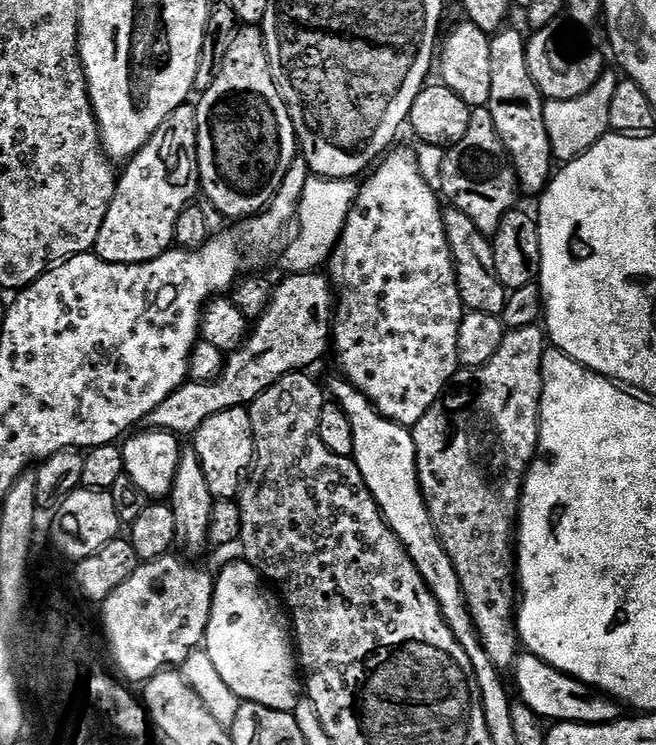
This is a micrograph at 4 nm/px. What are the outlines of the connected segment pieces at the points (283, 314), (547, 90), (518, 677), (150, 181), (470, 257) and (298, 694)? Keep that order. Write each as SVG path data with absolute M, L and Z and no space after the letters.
M319 271L297 272L283 278L285 280L281 284L275 285L268 309L255 321L244 345L225 359L224 371L216 379L207 382L185 382L177 392L170 394L170 398L166 398L166 402L162 402L162 406L158 406L148 415L146 424L149 429L174 432L181 438L191 437L198 430L198 426L206 422L206 418L214 418L214 414L222 414L222 410L250 406L283 376L308 370L311 364L318 363L327 352L329 355L334 319L334 289L327 275Z
M548 22L537 27L533 36L527 37L526 58L530 66L530 74L539 86L541 94L548 100L569 100L578 98L598 82L598 78L606 71L604 56L596 48L587 48L576 36L568 33L569 25Z
M527 650L517 655L516 663L510 669L510 675L519 703L534 710L534 714L539 716L541 721L562 724L612 724L615 720L621 719L621 705L611 696L560 672Z
M191 103L178 106L162 126L142 146L140 153L127 161L125 172L119 173L116 193L106 210L102 230L98 230L98 242L95 255L111 264L145 264L158 258L173 247L176 235L174 226L178 226L178 214L193 203L192 200L201 191L200 167L198 166L198 134L196 133L196 110Z
M448 206L443 209L443 213L446 238L450 244L450 254L456 267L458 290L460 291L460 297L462 298L465 309L470 312L481 312L482 314L500 316L504 311L506 289L502 286L502 282L498 278L498 270L494 270L494 250L492 249L491 239L484 236L482 230L478 230L478 226L474 226L474 222L470 222L470 218L466 218L466 214L462 214L462 210Z
M243 558L230 561L220 573L218 571L215 573L210 622L202 648L210 654L210 662L214 662L218 674L222 674L222 682L226 682L230 690L234 690L240 701L266 706L279 712L295 713L302 699L302 676L298 671L298 653L294 647L294 636L290 631L289 621L277 597L264 592L265 584L266 581L260 571Z

